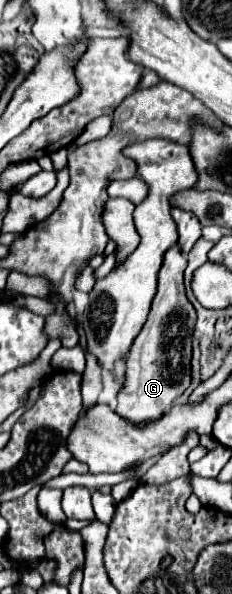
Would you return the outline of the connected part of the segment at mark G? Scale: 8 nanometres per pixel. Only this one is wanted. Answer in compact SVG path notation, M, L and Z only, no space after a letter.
M179 244L171 246L163 256L163 266L159 270L157 294L153 298L151 312L141 332L133 340L127 354L127 370L125 384L117 394L115 412L131 422L145 422L159 418L165 410L169 410L171 402L185 392L191 380L191 334L195 322L195 308L185 296L183 288L183 270L187 266L187 258Z

